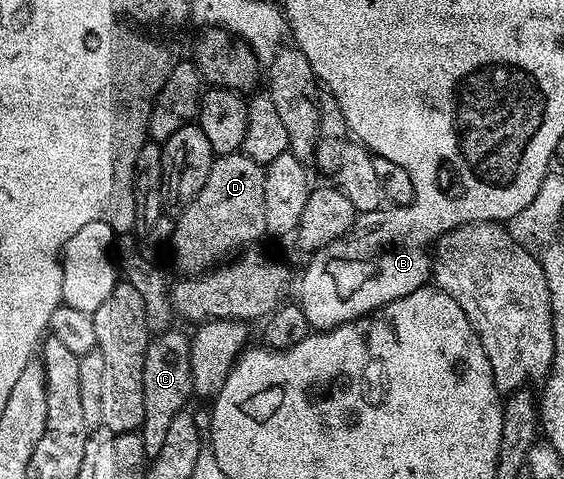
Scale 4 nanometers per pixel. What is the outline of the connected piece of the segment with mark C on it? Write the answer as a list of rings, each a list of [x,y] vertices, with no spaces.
[[[161,329],[150,338],[143,357],[143,397],[145,398],[145,416],[139,428],[145,454],[154,457],[167,441],[167,429],[171,426],[177,412],[184,410],[185,398],[194,394],[191,377],[190,336],[181,331]]]

